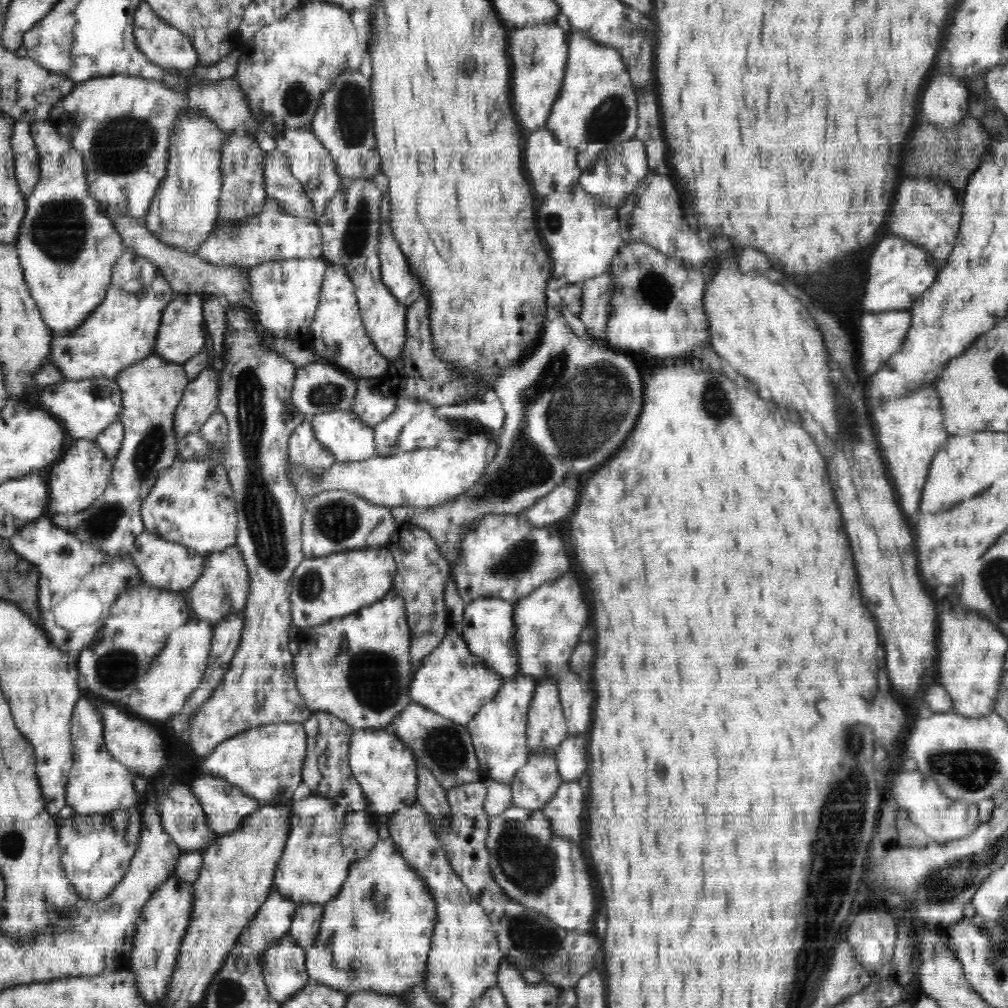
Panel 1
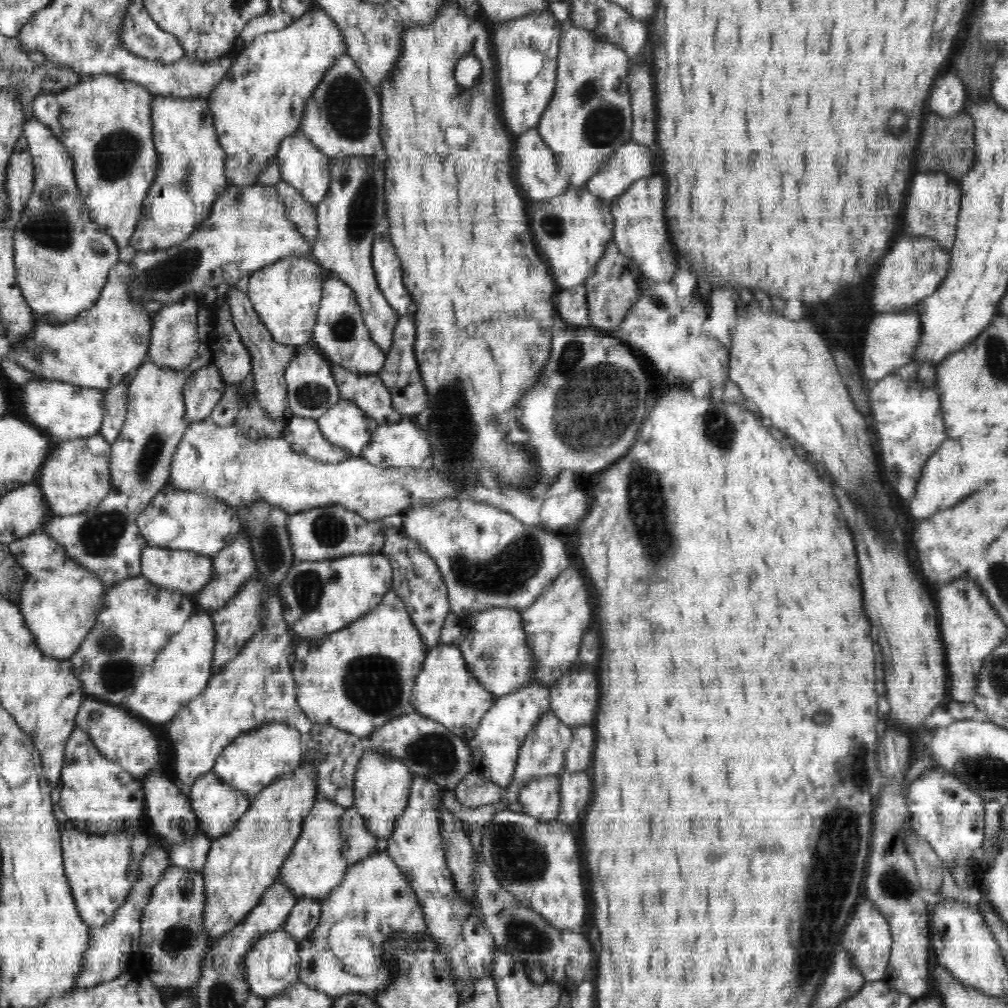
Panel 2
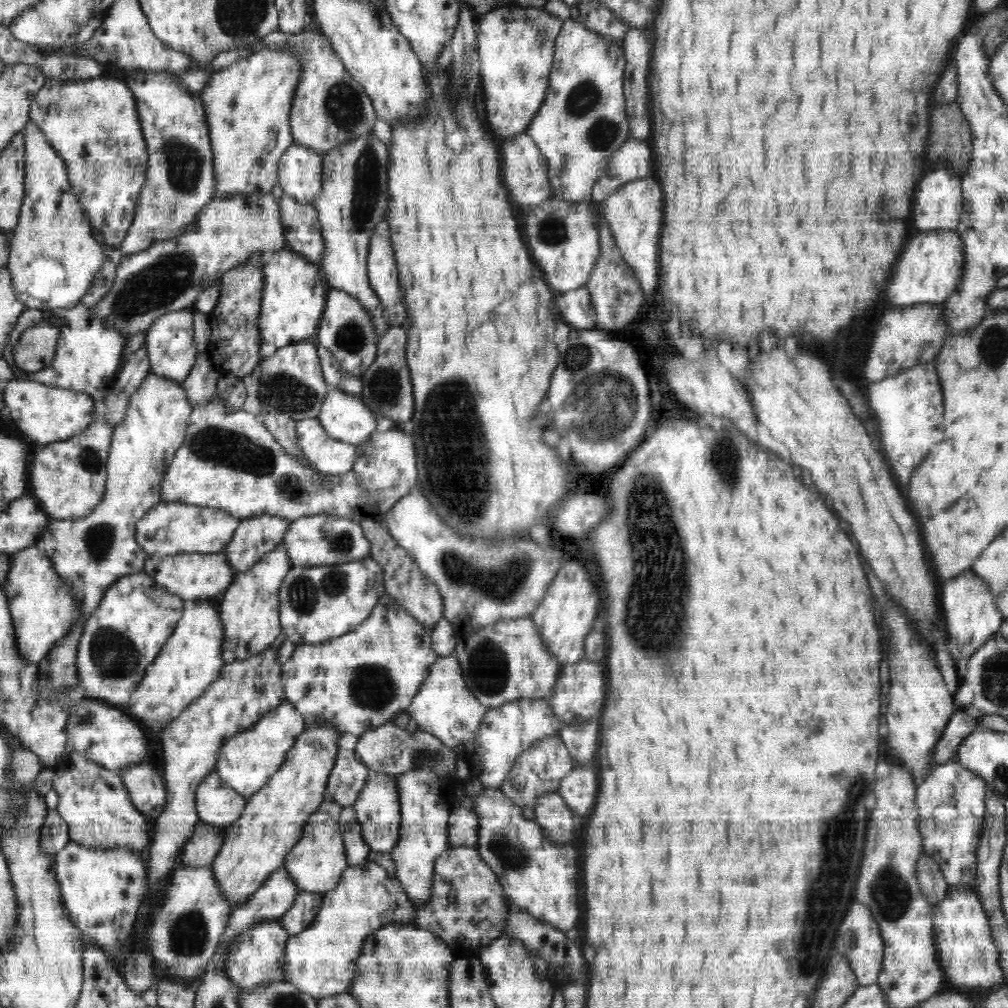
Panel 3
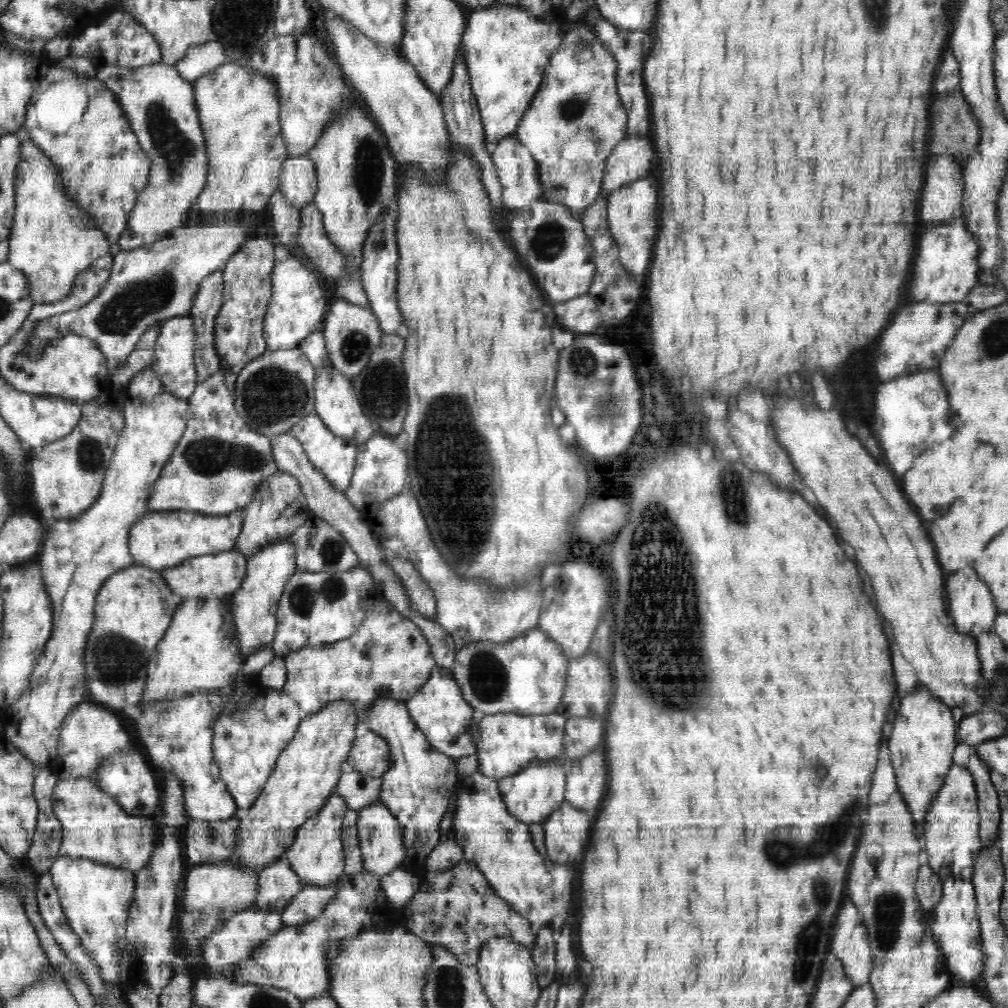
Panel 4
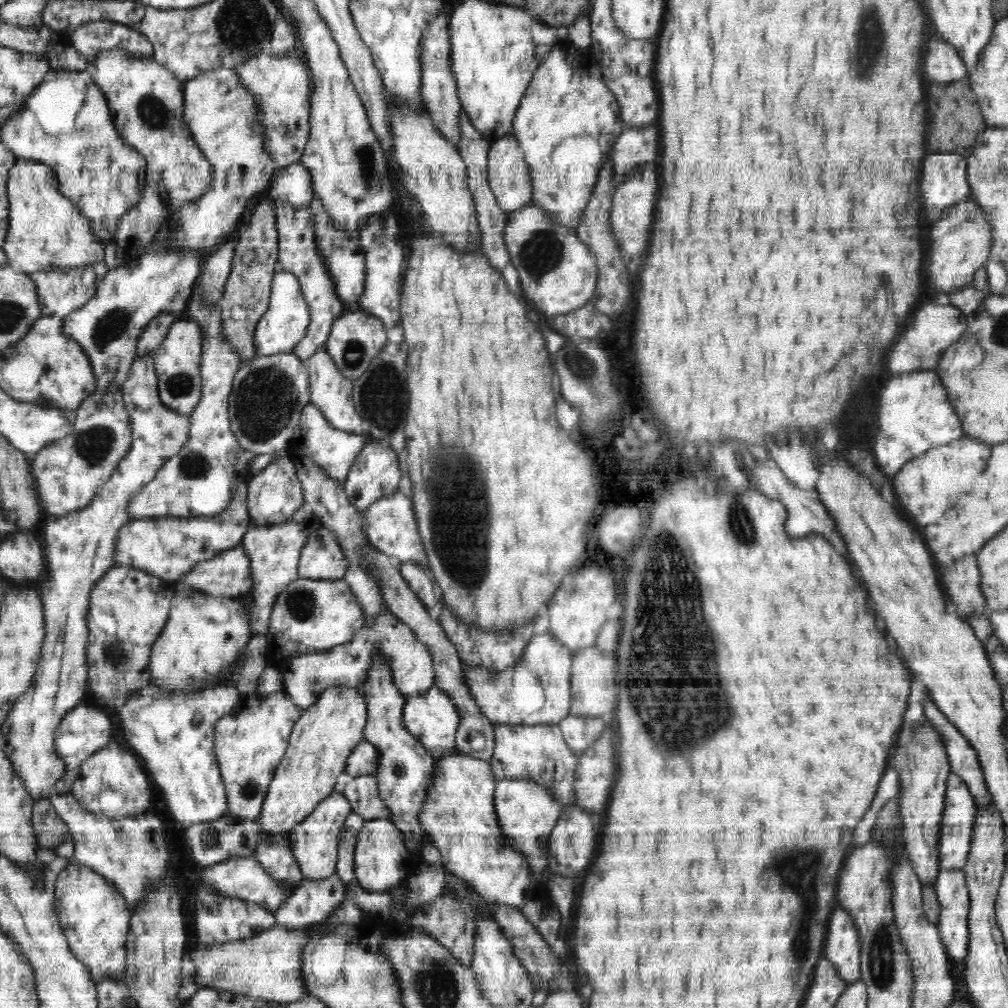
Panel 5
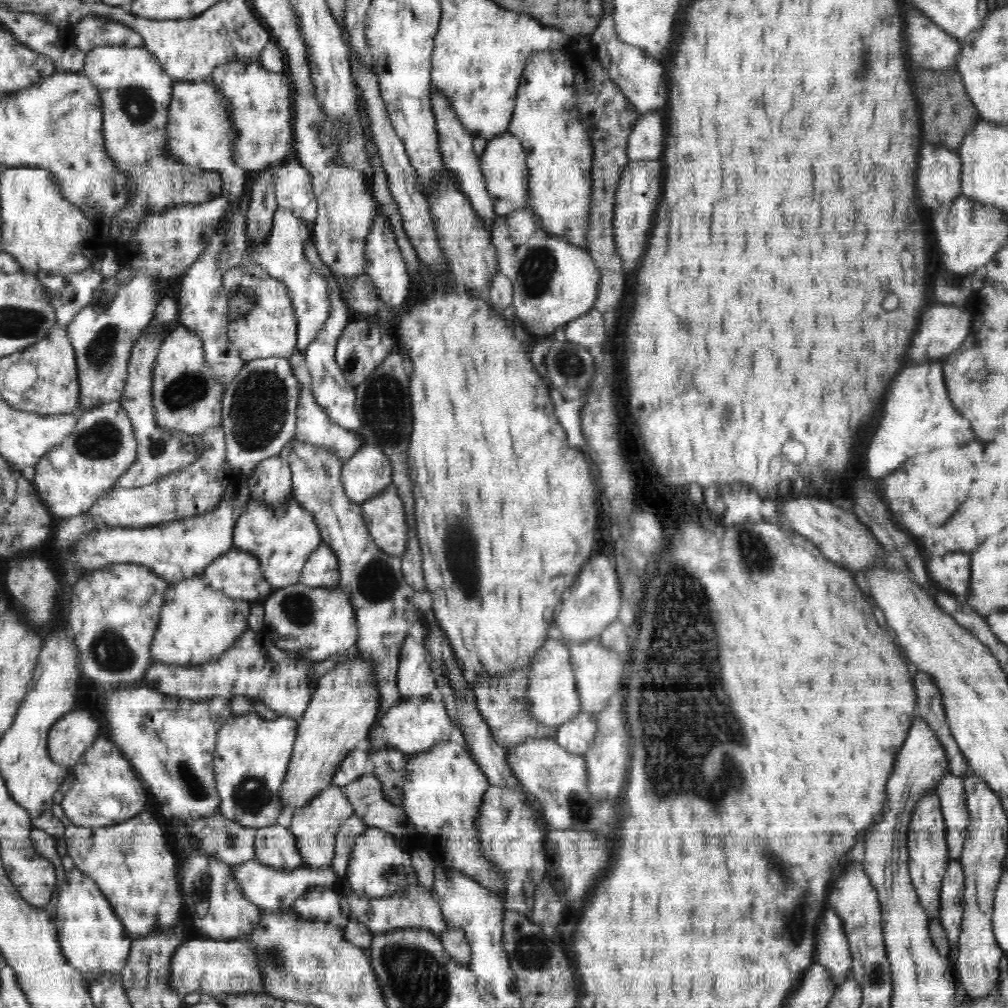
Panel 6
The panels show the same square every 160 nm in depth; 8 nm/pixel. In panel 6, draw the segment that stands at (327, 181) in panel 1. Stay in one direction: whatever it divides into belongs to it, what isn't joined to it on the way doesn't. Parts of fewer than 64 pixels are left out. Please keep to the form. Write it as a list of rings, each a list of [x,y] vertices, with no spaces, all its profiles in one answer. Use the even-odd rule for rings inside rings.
[[[288,160],[275,169],[274,190],[279,207],[290,210],[312,226],[317,200],[310,173],[298,161]]]

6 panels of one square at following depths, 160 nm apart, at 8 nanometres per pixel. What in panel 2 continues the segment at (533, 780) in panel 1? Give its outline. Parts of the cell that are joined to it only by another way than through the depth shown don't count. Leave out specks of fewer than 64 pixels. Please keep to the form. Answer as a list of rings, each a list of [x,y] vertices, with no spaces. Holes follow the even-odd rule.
[[[562,776],[539,777],[522,788],[518,794],[518,802],[523,806],[523,812],[537,818],[543,823],[558,819],[560,814],[560,784]]]

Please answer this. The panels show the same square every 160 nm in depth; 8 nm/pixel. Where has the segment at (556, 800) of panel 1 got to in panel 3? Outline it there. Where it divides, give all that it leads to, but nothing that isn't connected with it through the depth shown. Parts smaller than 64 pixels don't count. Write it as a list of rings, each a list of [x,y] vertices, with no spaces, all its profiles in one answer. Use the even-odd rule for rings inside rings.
[[[594,765],[574,767],[562,780],[558,792],[572,813],[583,820],[588,818],[598,796],[599,774]]]

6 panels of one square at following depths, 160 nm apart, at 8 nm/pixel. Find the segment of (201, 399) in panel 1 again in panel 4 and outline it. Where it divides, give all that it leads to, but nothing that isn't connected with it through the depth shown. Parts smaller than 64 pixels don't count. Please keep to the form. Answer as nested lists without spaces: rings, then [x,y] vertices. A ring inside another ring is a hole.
[[[216,270],[199,284],[198,294],[189,313],[195,328],[194,365],[199,382],[224,367],[214,346],[214,324],[222,307],[223,290],[223,270]]]

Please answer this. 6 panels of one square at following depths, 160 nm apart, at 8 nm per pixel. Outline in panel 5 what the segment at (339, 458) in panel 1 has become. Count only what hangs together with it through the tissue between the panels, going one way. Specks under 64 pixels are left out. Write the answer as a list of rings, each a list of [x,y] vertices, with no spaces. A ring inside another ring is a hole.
[[[326,345],[318,348],[316,352],[306,360],[309,373],[310,403],[316,405],[332,427],[349,433],[363,433],[363,420],[358,416],[353,404],[354,383],[342,375],[342,372],[326,351]]]

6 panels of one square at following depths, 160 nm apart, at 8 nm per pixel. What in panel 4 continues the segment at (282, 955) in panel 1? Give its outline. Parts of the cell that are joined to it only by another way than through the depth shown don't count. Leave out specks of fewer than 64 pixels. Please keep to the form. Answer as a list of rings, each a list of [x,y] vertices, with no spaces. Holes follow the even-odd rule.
[[[258,907],[241,910],[227,918],[223,925],[213,930],[203,942],[202,955],[212,971],[212,976],[233,980],[236,963],[248,958],[267,938],[282,927],[283,922],[278,911],[266,911]]]

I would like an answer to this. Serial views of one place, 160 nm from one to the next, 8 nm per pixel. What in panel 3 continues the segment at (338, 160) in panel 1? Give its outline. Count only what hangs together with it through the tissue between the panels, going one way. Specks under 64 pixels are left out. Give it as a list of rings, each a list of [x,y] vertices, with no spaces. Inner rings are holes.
[[[278,30],[264,37],[259,46],[272,50],[287,48],[295,52],[301,62],[301,75],[289,112],[290,130],[295,144],[325,153],[343,142],[372,133],[377,119],[374,105],[359,82],[346,70],[326,37],[314,32],[285,34]]]

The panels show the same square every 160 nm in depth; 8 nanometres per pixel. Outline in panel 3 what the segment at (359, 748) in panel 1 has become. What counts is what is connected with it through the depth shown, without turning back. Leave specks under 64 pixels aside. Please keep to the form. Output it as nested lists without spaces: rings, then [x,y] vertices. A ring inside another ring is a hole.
[[[370,772],[368,781],[353,806],[357,814],[357,821],[361,826],[363,839],[371,851],[376,854],[391,854],[397,846],[396,842],[398,842],[401,826],[401,812],[396,777],[396,775]]]

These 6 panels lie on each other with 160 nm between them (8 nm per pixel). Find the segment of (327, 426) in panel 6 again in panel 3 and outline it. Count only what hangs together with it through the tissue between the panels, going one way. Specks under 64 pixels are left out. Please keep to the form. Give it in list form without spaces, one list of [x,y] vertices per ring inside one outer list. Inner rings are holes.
[[[317,418],[299,420],[295,429],[302,454],[306,455],[315,470],[332,477],[353,470],[357,457],[355,445],[330,437]]]

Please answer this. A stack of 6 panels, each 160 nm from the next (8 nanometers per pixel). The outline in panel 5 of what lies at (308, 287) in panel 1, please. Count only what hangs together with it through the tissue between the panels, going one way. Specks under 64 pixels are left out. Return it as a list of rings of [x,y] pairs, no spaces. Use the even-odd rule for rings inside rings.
[[[278,272],[271,282],[271,296],[267,312],[258,321],[254,331],[254,348],[258,355],[270,356],[293,352],[309,325],[310,311],[304,301],[300,283],[290,272]]]

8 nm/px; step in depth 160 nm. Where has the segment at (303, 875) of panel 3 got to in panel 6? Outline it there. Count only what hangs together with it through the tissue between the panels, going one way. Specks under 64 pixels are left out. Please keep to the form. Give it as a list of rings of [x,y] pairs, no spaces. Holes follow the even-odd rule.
[[[333,785],[322,790],[320,794],[316,795],[313,799],[310,799],[310,802],[307,802],[304,806],[301,806],[294,811],[289,829],[292,831],[292,834],[294,834],[294,837],[296,837],[296,846],[303,857],[305,866],[322,868],[330,867],[332,865],[335,856],[336,835],[338,834],[340,826],[342,826],[342,824],[344,824],[352,815],[354,815],[353,806],[347,799],[343,788]]]

